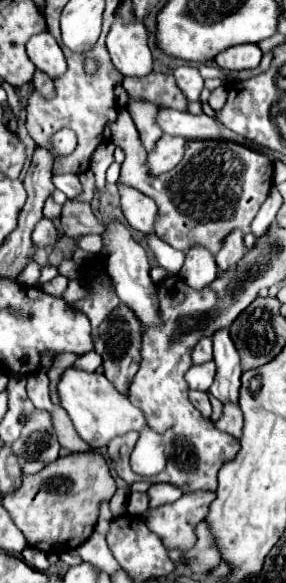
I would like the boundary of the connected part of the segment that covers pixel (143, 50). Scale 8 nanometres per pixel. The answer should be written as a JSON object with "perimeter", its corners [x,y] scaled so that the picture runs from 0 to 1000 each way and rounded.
{"perimeter":[[[399,36],[371,63],[371,81],[399,115],[434,132],[497,132],[531,122],[517,57],[490,36],[476,39]]]}

